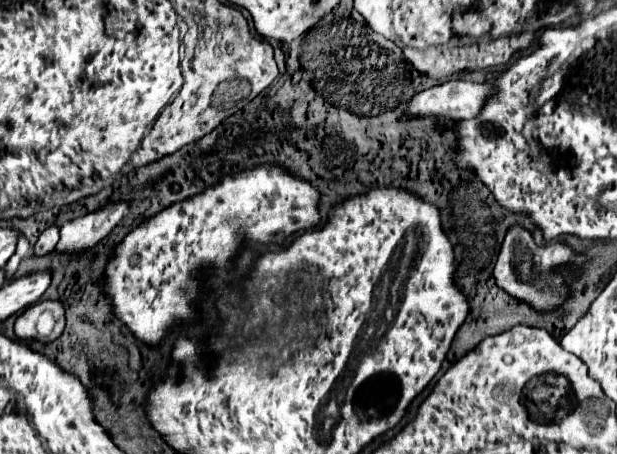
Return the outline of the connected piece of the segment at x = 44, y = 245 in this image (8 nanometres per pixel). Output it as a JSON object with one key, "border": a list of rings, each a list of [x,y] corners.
{"border":[[[55,226],[47,228],[47,230],[39,236],[39,240],[35,242],[35,246],[33,246],[35,256],[47,256],[49,252],[53,252],[57,240],[59,240],[59,228],[55,228]]]}

